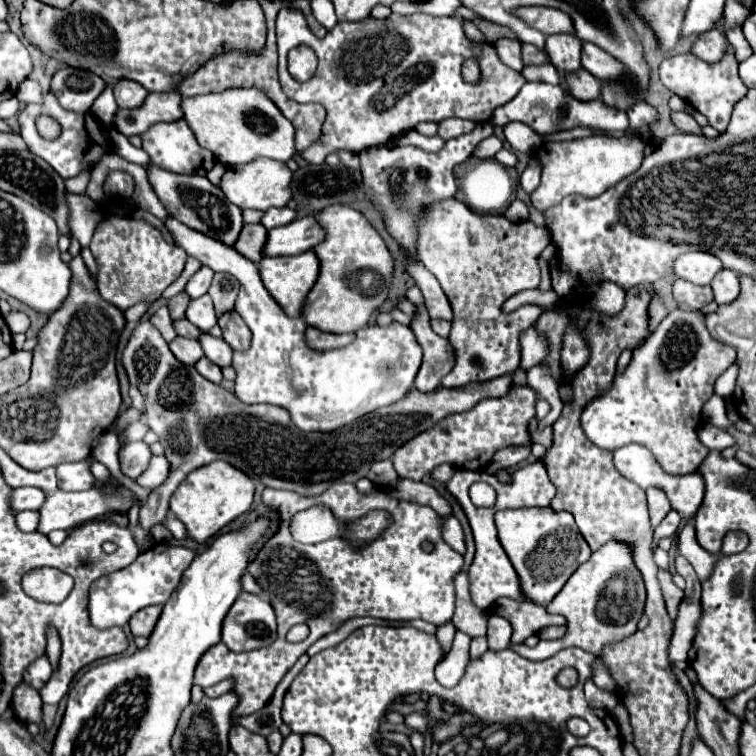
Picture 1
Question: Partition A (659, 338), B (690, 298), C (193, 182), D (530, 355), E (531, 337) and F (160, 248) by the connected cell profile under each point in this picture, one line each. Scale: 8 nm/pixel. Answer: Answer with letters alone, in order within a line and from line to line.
A
B
C
D E
F

